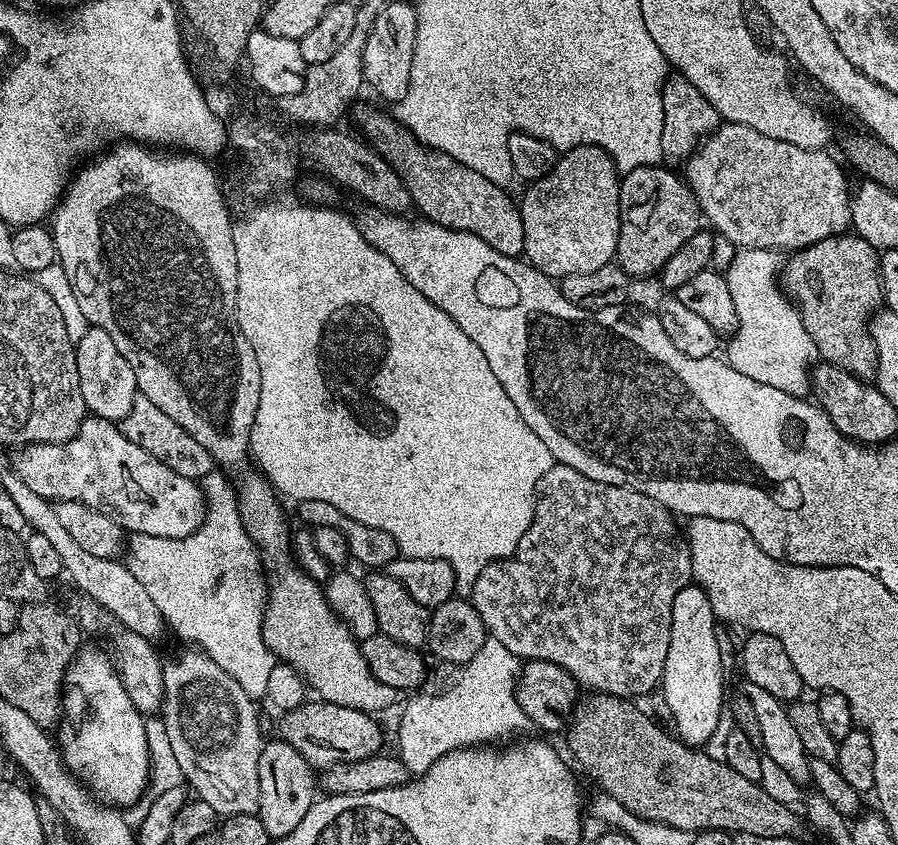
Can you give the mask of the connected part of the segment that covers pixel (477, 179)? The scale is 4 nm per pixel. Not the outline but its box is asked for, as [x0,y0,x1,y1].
[364,112,524,257]

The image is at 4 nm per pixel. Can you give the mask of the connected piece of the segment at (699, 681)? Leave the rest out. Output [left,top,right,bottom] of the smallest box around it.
[662,582,725,745]

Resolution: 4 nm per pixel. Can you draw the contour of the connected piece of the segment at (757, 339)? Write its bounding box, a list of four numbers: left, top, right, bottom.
[726,248,814,397]

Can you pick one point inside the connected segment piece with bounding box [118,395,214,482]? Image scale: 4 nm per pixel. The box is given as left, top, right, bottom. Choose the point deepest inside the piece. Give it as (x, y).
(147, 425)

